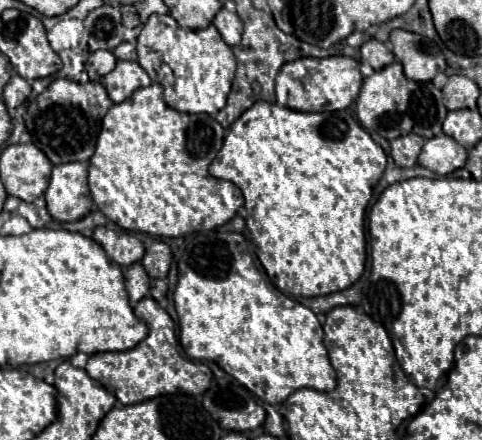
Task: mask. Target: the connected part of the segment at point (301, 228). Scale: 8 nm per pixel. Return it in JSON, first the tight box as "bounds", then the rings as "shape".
{"bounds":[209,101,385,297],"shape":[[[257,101],[251,109],[247,109],[229,129],[221,151],[213,159],[209,173],[217,179],[225,179],[235,183],[244,198],[244,207],[247,209],[248,217],[245,219],[246,228],[250,232],[251,239],[256,249],[256,255],[261,265],[265,267],[269,279],[283,291],[285,295],[293,297],[315,297],[315,295],[329,295],[343,291],[351,287],[365,269],[365,209],[369,205],[369,199],[373,195],[373,187],[381,179],[385,171],[385,151],[371,139],[371,135],[357,123],[357,119],[349,111],[335,111],[335,113],[303,113],[303,111],[293,111],[289,107],[279,107],[277,103],[267,103],[267,101]]]}

